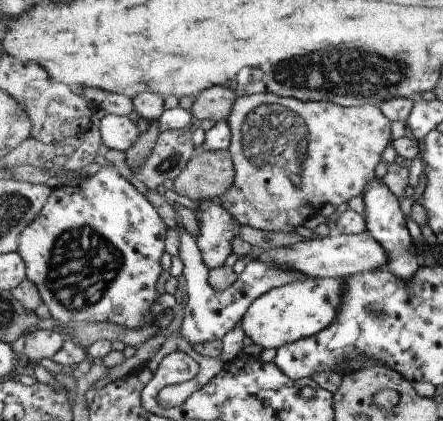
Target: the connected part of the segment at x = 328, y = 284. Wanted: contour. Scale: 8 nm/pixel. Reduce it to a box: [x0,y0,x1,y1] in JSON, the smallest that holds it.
[242,278,344,350]

